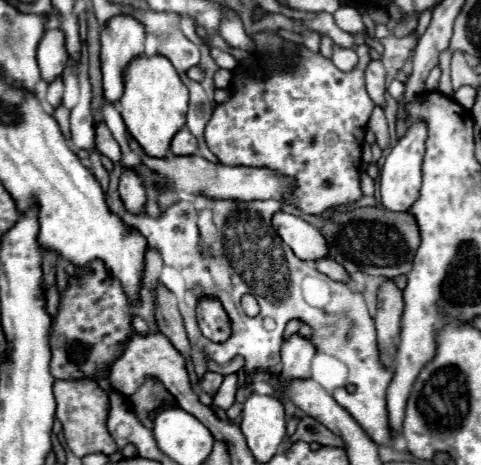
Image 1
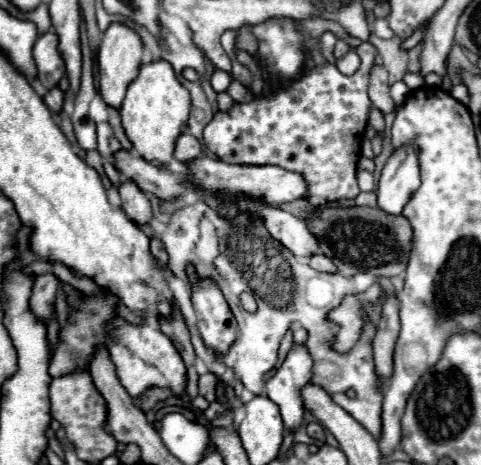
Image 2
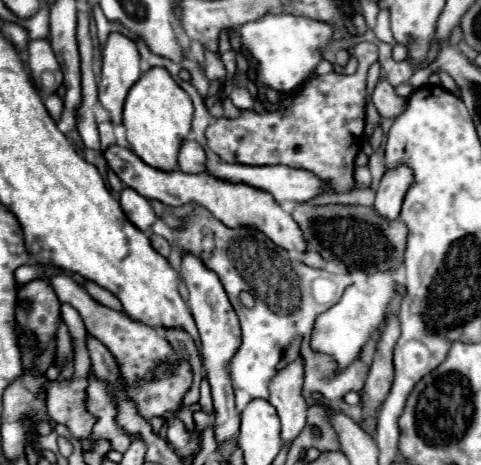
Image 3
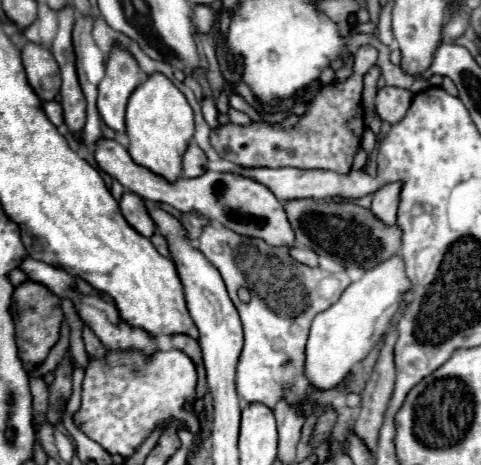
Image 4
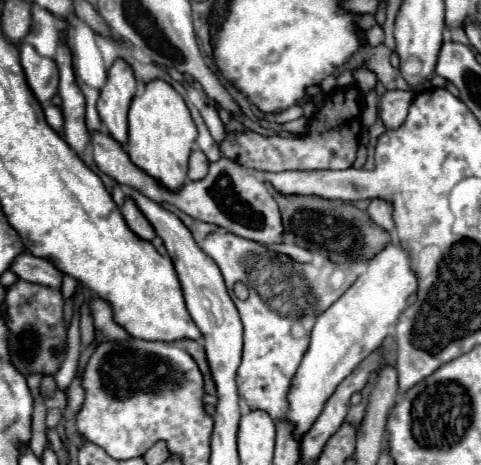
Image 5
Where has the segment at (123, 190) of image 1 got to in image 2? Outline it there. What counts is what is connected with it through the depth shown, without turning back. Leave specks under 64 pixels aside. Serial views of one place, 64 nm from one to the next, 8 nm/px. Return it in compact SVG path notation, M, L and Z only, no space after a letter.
M122 180L118 190L122 198L122 210L126 212L126 216L136 224L146 224L152 218L148 196L132 180Z

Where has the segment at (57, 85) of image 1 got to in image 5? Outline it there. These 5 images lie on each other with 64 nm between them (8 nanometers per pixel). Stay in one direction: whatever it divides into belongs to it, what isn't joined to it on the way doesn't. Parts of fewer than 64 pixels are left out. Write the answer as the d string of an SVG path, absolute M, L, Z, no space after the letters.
M50 104L50 106L44 108L44 114L46 114L48 124L58 132L62 128L62 112L60 112L60 108L54 106L54 104Z

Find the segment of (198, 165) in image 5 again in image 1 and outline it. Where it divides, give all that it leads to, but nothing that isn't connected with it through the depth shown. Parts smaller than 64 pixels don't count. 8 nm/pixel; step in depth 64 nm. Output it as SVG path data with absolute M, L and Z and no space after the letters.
M182 128L174 134L172 142L170 142L170 152L176 156L188 156L188 154L196 154L196 138L188 132L188 128Z

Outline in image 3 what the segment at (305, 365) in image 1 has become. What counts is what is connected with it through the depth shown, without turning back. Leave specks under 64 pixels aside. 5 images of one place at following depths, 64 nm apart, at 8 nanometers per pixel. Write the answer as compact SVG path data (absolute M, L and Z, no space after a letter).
M300 356L288 362L268 386L270 404L278 410L282 422L282 440L292 442L306 424L308 404L302 396L304 384L304 360Z

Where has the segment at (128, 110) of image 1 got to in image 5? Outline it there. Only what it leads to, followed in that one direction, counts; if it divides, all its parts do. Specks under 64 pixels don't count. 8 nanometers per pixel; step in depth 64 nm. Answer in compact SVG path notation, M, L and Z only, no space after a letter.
M150 80L144 92L132 98L128 110L128 156L146 174L168 190L178 190L188 172L188 156L196 142L196 126L184 98L164 80Z

